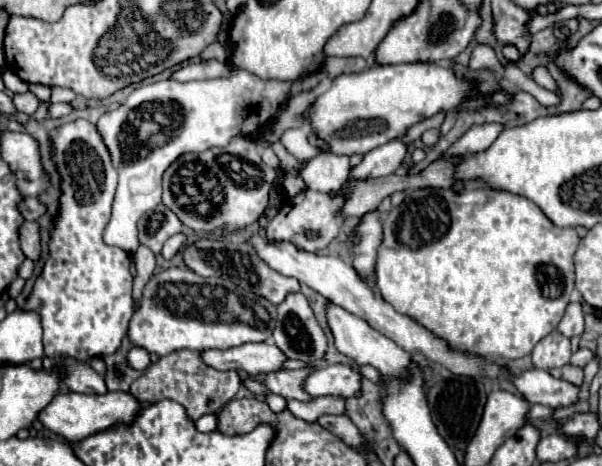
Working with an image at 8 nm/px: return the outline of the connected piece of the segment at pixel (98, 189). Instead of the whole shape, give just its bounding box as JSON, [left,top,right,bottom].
[26,119,134,361]

